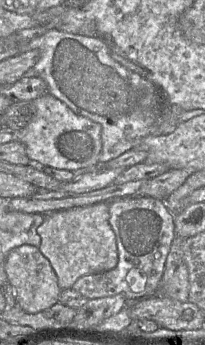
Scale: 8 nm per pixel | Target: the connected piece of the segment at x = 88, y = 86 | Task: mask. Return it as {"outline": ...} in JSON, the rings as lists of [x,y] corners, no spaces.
{"outline":[[[50,28],[24,46],[24,51],[34,49],[39,51],[40,56],[33,69],[29,70],[25,76],[41,77],[46,82],[51,95],[67,105],[74,113],[101,125],[102,150],[99,155],[99,163],[106,163],[136,147],[159,126],[162,94],[158,86],[150,79],[117,62],[111,56],[109,48],[102,38],[66,33]]]}

